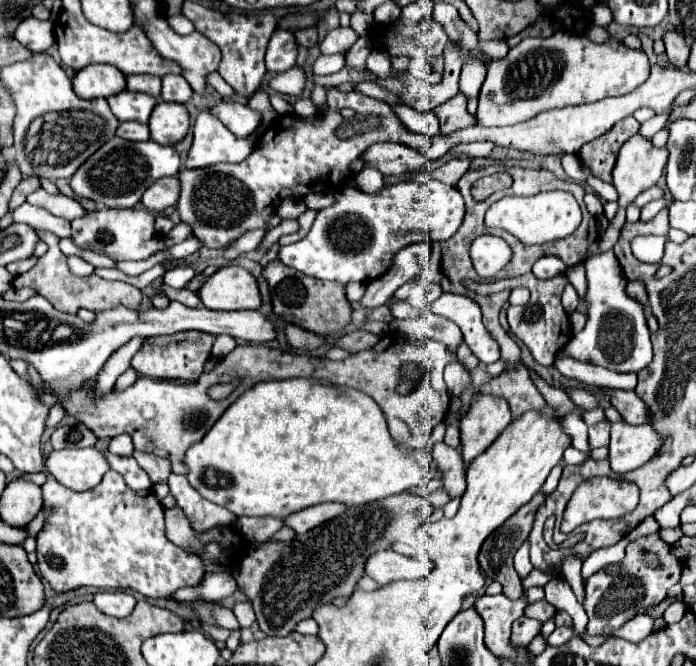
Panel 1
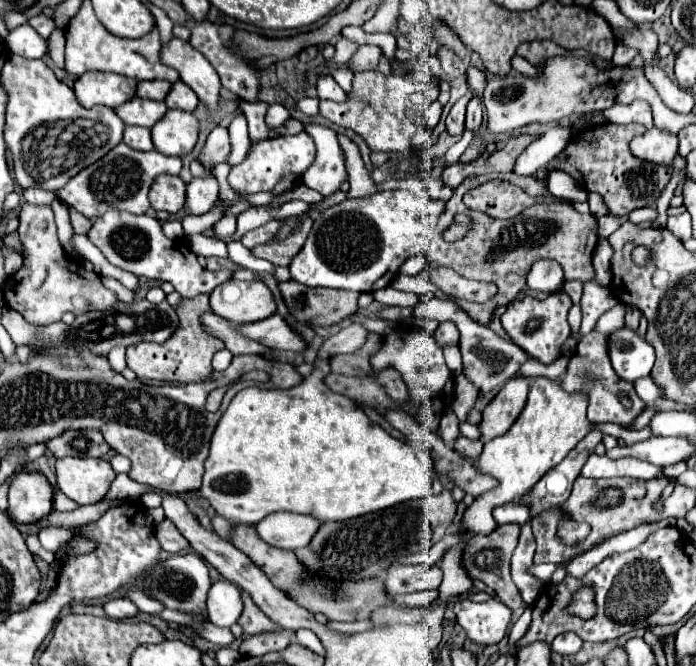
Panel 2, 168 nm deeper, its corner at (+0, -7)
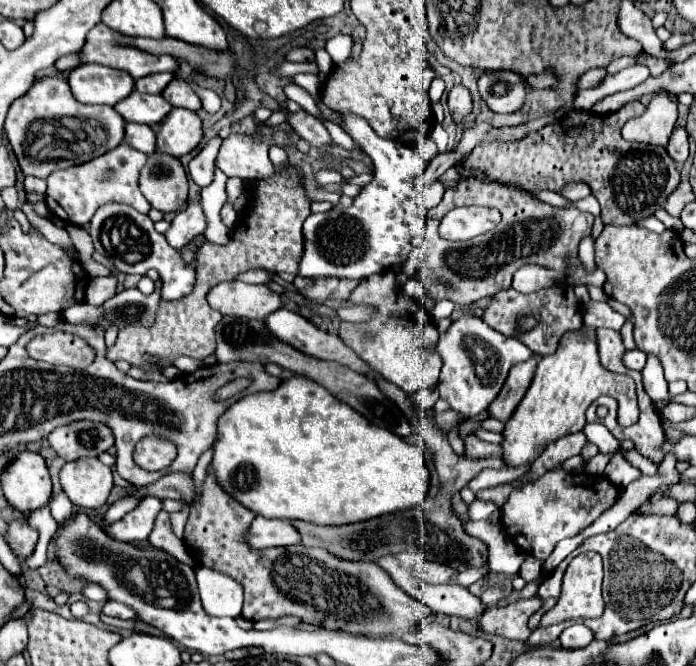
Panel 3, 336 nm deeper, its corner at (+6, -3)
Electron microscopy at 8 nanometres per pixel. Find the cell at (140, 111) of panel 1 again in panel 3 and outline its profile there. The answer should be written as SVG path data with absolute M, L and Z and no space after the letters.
M132 91L126 99L116 103L114 109L124 117L124 121L152 125L162 121L172 111L172 105L160 95L142 95Z

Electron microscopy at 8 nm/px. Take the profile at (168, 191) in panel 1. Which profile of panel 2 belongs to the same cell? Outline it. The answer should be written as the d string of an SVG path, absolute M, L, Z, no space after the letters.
M158 175L148 197L156 211L178 213L186 201L186 183L178 175Z

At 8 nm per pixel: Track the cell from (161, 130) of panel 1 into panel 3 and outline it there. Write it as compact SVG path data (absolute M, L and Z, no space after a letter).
M172 109L158 125L152 125L156 133L156 151L182 157L190 153L202 139L202 121L194 111Z

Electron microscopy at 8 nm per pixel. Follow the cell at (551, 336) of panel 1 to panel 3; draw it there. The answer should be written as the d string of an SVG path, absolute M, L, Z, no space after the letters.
M556 285L530 295L518 293L516 289L506 289L494 295L494 301L486 307L482 317L492 329L506 337L522 341L536 355L552 355L564 333L574 333L582 329L582 311L574 297L574 287Z

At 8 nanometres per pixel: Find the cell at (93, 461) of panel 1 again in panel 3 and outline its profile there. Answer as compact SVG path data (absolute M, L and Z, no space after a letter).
M94 457L70 461L60 469L60 485L74 505L96 509L106 503L114 487L112 469Z

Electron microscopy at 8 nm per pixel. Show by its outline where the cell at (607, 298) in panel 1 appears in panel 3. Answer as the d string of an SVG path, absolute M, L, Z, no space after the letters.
M632 349L632 351L626 351L624 357L622 357L622 363L628 367L628 369L634 369L634 371L642 371L644 365L646 365L646 353L640 351L640 349Z

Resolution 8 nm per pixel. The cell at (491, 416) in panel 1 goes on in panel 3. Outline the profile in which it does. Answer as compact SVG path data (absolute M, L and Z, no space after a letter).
M530 359L530 361L518 363L518 365L514 365L514 369L510 369L504 387L500 389L496 401L488 409L490 417L494 417L498 421L508 421L508 417L514 413L514 409L518 407L518 403L522 401L524 393L528 391L530 383L532 383L536 363L538 363L536 359Z

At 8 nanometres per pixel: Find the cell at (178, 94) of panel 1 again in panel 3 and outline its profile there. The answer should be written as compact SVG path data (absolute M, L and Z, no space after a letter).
M174 77L168 83L168 87L162 91L162 97L166 97L166 101L170 101L172 107L184 107L190 111L198 111L202 107L202 103L198 103L198 95L180 77Z

